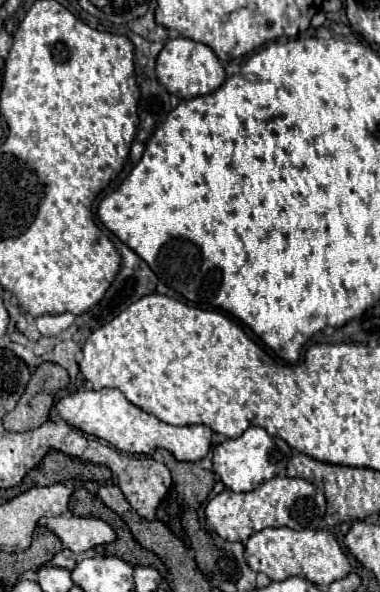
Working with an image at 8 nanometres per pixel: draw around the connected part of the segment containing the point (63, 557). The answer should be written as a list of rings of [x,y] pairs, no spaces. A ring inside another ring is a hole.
[[[61,550],[59,554],[53,556],[53,560],[49,562],[49,566],[57,566],[57,568],[67,568],[73,570],[77,564],[77,556],[71,550]]]

